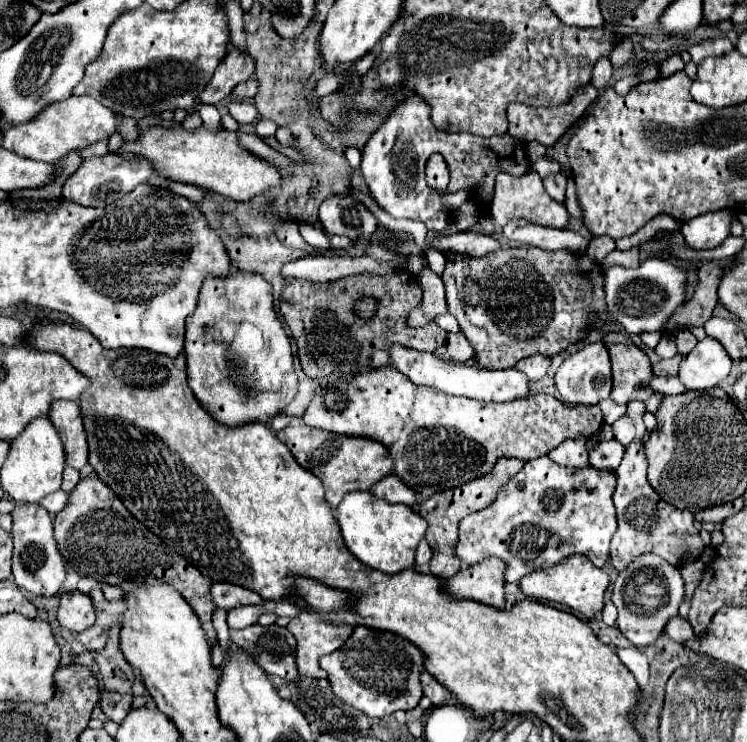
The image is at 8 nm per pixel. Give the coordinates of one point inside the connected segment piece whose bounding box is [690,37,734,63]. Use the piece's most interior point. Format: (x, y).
(721, 46)

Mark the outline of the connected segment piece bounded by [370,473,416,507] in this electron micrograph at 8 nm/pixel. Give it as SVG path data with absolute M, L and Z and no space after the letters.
M394 473L380 479L376 485L372 485L370 493L374 497L388 501L388 503L404 503L404 505L410 505L410 507L416 505L416 493L410 487L406 487Z

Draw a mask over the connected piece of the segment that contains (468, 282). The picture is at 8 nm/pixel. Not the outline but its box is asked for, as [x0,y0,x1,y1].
[442,249,614,369]

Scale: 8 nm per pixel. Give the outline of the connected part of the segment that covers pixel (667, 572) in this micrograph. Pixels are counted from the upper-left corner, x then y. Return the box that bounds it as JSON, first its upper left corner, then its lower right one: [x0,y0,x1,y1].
[612,555,684,647]

